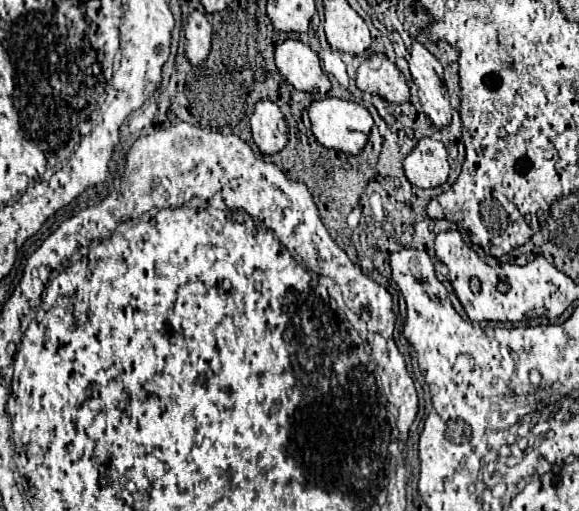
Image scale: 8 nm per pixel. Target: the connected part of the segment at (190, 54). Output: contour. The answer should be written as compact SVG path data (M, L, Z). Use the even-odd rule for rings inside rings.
M193 11L187 19L185 27L185 37L187 37L187 59L193 65L199 65L207 59L209 49L211 49L211 25L201 11Z

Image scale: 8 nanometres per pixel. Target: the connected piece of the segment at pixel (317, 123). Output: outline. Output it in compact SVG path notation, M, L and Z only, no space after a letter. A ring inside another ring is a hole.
M325 97L319 101L313 101L309 105L309 119L311 119L311 129L313 135L317 137L317 141L327 147L327 149L335 149L335 151L345 151L345 153L359 153L369 137L369 131L373 127L373 119L371 113L353 101L347 99L337 99L337 97Z

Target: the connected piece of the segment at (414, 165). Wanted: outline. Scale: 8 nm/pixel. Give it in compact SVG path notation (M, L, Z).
M421 137L405 157L403 169L407 179L421 189L443 185L449 177L447 151L443 143L431 137Z

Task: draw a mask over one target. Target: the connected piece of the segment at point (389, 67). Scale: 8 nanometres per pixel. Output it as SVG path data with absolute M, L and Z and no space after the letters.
M373 53L357 69L357 87L365 93L379 95L391 103L409 99L409 85L399 67L383 53Z

